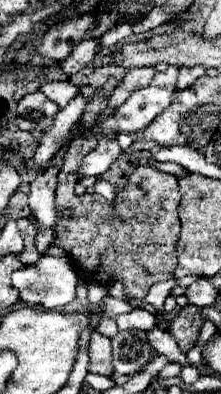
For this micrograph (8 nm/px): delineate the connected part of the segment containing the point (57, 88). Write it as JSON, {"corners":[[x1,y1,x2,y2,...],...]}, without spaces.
{"corners":[[46,82,40,90,48,96,48,100,56,102,60,108,64,108,78,94,78,88,70,82]]}

